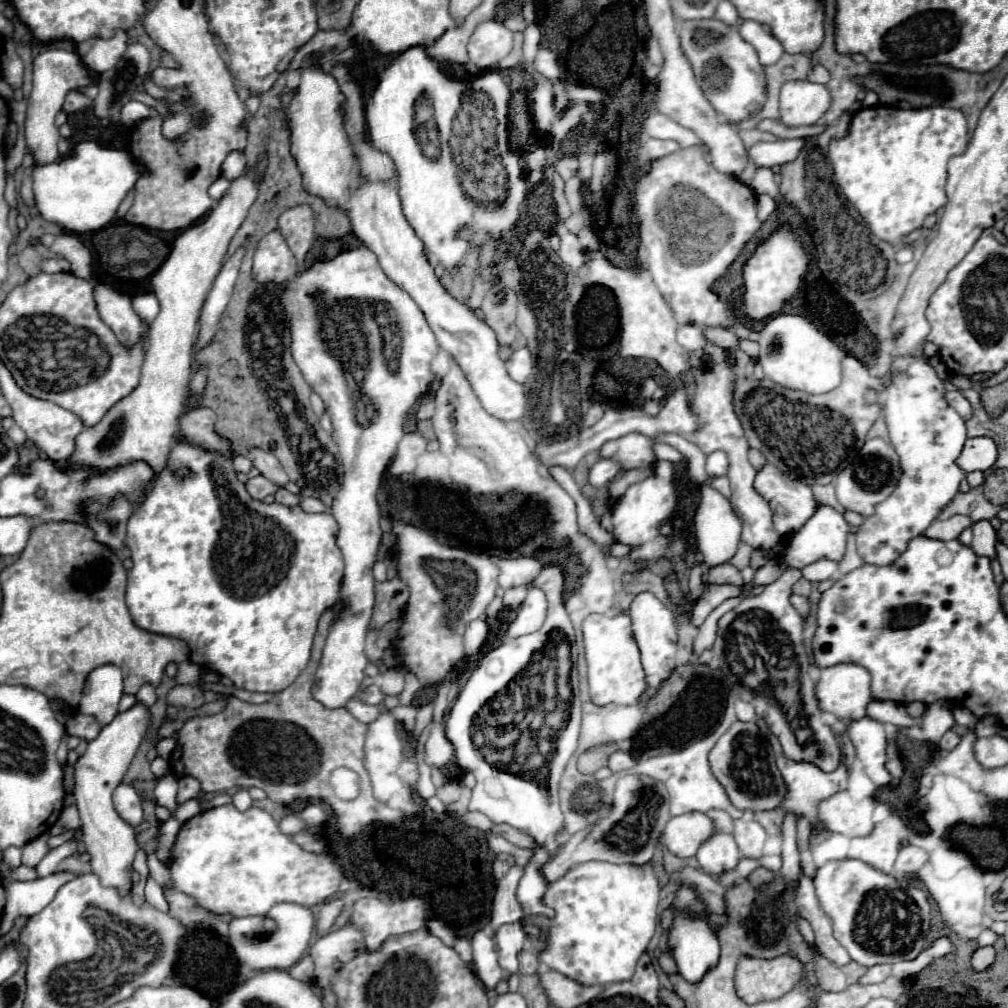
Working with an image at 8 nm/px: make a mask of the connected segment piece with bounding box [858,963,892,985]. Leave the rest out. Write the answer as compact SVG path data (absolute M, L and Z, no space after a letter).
M888 963L874 965L874 967L870 967L870 969L866 971L864 977L860 977L858 983L862 983L862 985L868 985L868 983L880 983L880 981L884 981L884 979L890 975L890 969L892 969L892 965L888 965Z

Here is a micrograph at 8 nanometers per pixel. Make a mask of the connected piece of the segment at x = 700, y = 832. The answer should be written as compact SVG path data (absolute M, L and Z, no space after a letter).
M686 813L670 819L662 833L664 845L678 857L692 857L716 833L714 821L704 813Z

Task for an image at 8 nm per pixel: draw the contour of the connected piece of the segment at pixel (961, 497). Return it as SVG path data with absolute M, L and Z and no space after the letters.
M974 487L968 493L958 493L954 501L950 501L950 505L946 505L946 509L938 515L938 519L948 519L960 513L960 515L968 515L972 521L980 521L980 519L992 519L998 511L1000 507L992 505L982 495L982 487Z

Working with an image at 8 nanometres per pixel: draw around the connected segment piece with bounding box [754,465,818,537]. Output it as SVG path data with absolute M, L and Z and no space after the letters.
M764 465L756 475L754 487L770 503L770 509L774 511L774 529L782 537L800 531L818 507L808 485L786 477L786 473L772 465Z

